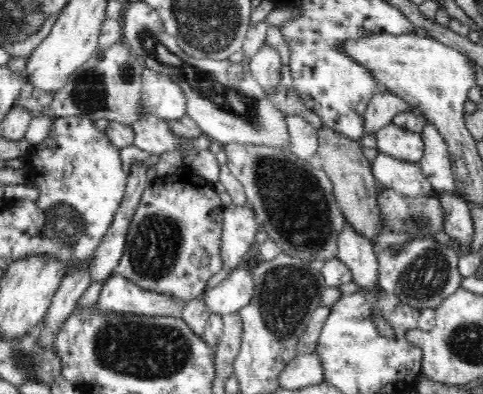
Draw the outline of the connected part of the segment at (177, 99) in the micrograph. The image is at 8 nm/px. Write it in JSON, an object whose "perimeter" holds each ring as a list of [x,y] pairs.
{"perimeter":[[[146,68],[141,86],[141,102],[146,111],[166,121],[185,117],[186,97],[171,77]]]}

